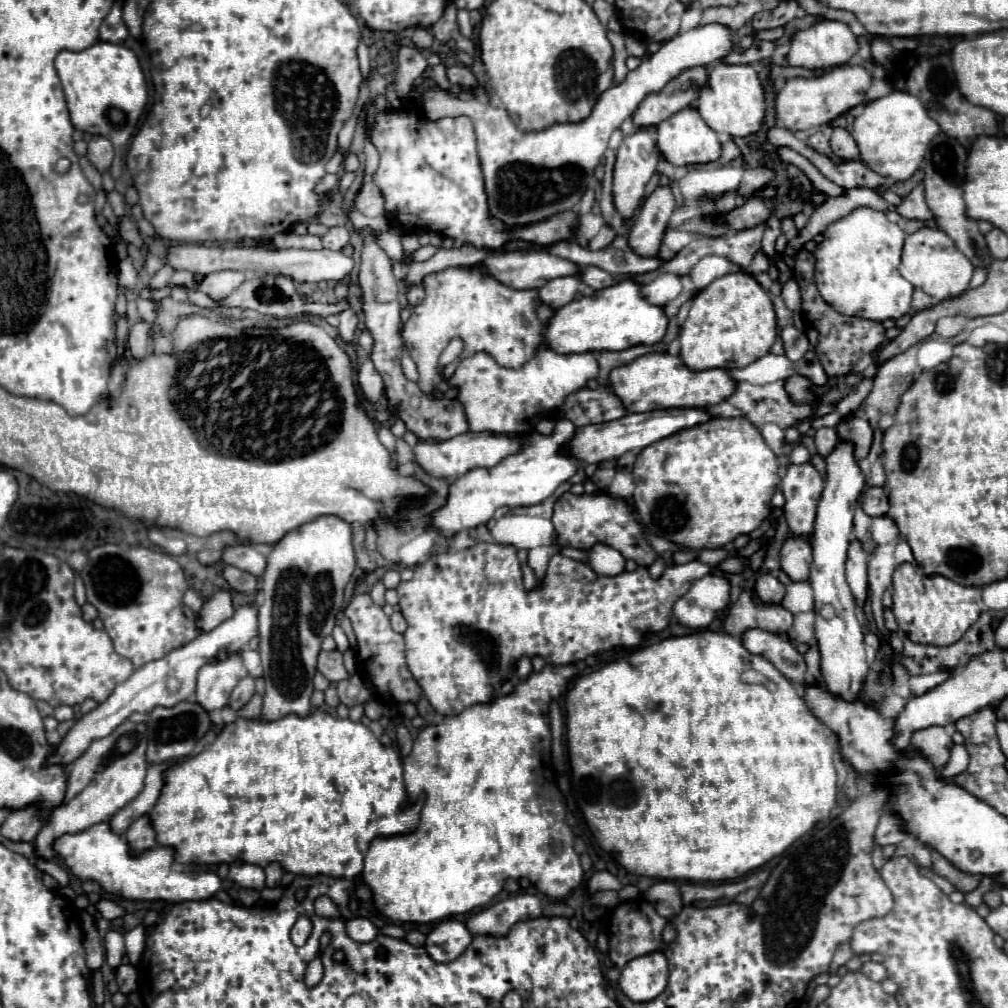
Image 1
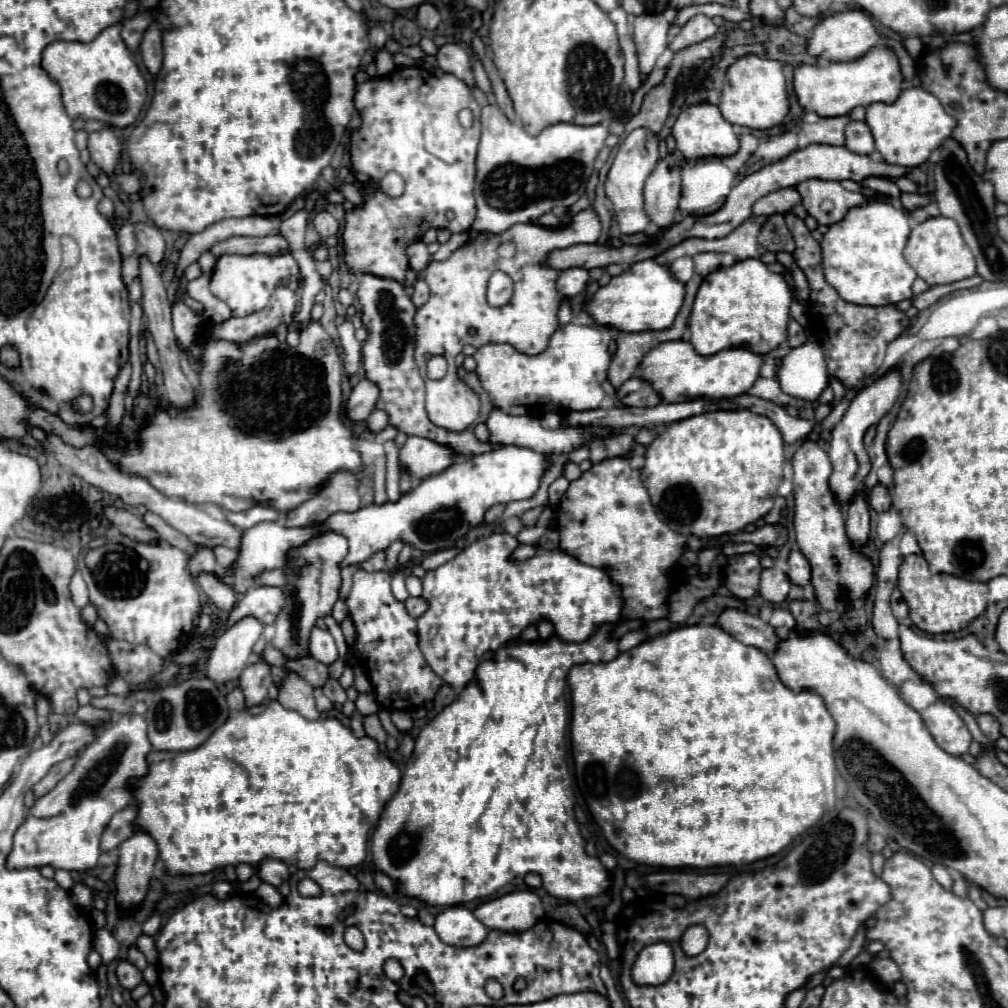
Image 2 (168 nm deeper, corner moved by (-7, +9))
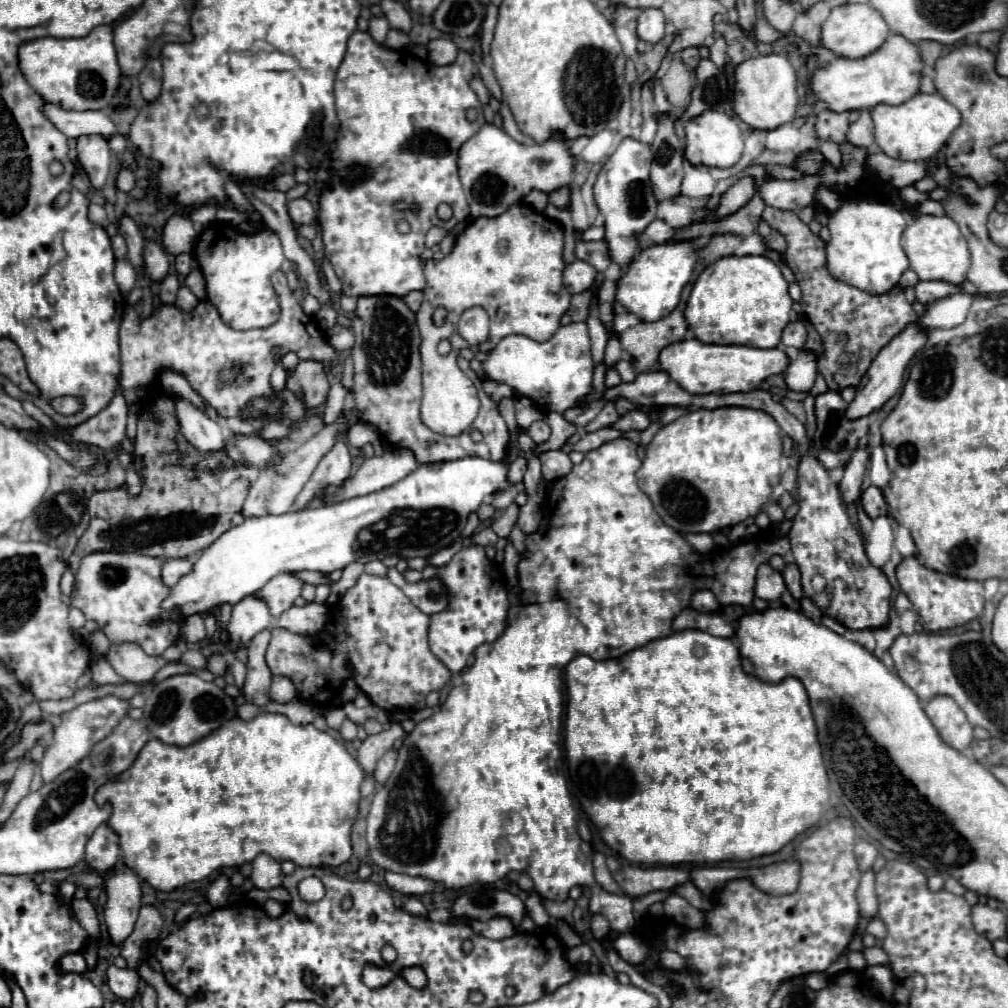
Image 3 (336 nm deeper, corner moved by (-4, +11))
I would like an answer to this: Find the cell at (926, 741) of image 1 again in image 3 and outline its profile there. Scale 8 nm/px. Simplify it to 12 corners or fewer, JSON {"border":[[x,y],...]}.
{"border":[[949,696],[925,706],[941,738],[955,750],[967,750],[973,726]]}

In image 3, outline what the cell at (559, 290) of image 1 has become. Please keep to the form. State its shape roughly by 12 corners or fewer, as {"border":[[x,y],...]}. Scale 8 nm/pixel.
{"border":[[583,260],[565,266],[563,284],[569,294],[589,290],[595,268]]}

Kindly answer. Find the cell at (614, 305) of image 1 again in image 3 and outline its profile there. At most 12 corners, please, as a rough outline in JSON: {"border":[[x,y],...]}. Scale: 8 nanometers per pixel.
{"border":[[689,240],[645,248],[615,300],[645,322],[669,316],[691,280]]}

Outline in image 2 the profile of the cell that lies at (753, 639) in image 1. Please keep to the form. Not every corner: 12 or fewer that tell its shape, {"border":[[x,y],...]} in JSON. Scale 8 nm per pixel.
{"border":[[724,610],[718,624],[746,646],[774,654],[782,642],[760,616]]}

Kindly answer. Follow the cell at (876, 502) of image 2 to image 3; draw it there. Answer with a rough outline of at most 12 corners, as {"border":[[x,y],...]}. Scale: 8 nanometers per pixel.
{"border":[[879,488],[861,494],[861,506],[869,518],[885,516],[887,502]]}

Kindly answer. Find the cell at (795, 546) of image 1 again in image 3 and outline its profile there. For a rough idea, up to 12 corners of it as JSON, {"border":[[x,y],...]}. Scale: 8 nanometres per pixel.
{"border":[[787,564],[783,580],[795,600],[803,598],[801,572]]}

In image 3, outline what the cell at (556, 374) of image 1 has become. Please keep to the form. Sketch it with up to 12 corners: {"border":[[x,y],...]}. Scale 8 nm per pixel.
{"border":[[587,324],[505,336],[483,362],[545,412],[591,392]]}

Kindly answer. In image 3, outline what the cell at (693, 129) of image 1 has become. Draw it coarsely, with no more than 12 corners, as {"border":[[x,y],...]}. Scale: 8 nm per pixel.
{"border":[[703,112],[685,126],[685,160],[729,168],[743,154],[737,116]]}

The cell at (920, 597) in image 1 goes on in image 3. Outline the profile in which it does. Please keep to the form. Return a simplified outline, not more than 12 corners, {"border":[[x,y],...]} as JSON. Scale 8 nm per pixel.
{"border":[[915,556],[897,580],[925,630],[981,616],[983,584],[925,568]]}

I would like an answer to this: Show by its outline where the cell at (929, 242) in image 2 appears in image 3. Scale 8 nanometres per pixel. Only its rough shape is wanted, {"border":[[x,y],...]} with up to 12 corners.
{"border":[[919,216],[901,236],[919,280],[961,284],[971,254],[949,216]]}

